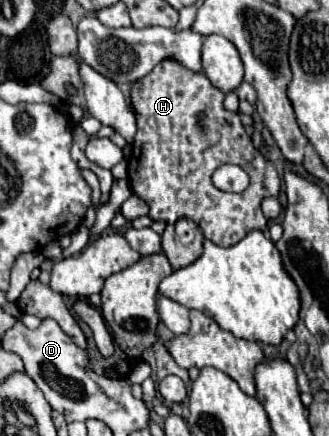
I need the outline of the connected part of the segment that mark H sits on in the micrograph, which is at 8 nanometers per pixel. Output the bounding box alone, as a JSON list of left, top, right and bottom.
[129,60,281,246]

